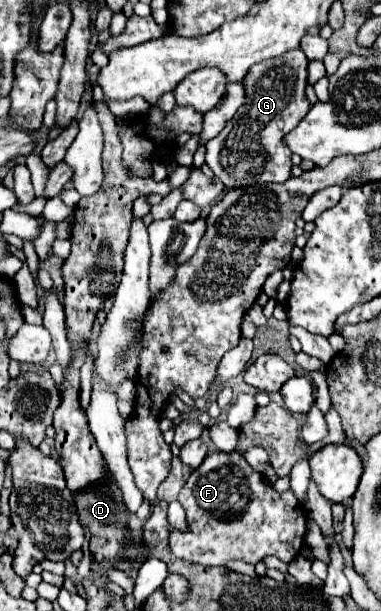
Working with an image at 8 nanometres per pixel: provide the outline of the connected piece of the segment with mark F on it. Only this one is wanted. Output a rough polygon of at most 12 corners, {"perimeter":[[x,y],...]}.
{"perimeter":[[212,452],[178,502],[176,558],[202,566],[304,544],[294,492],[238,452]]}

